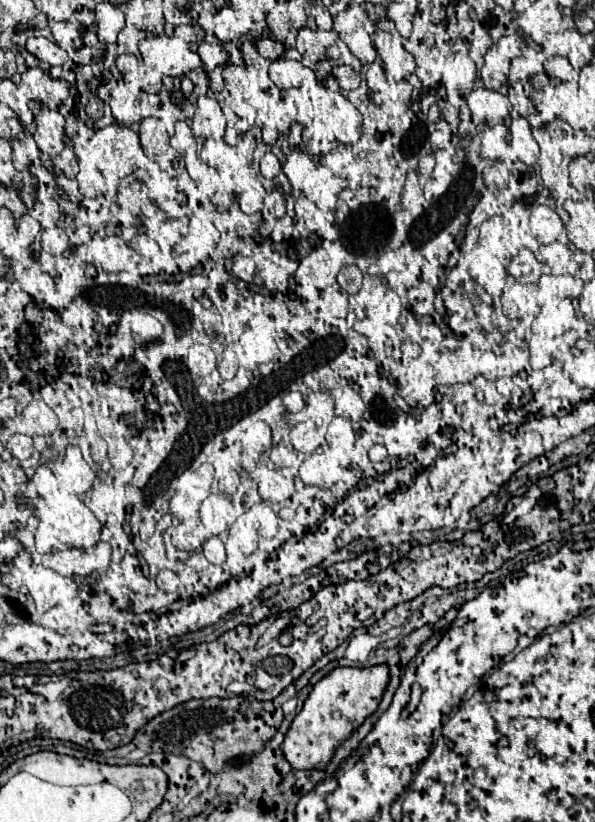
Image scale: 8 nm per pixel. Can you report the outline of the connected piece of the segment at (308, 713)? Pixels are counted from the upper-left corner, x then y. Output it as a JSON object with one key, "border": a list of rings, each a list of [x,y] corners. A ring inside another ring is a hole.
{"border":[[[376,664],[370,668],[346,668],[338,666],[326,674],[318,684],[314,684],[302,710],[294,716],[284,742],[282,752],[294,770],[326,768],[336,750],[362,726],[362,722],[372,716],[382,700],[390,682],[388,664]]]}

